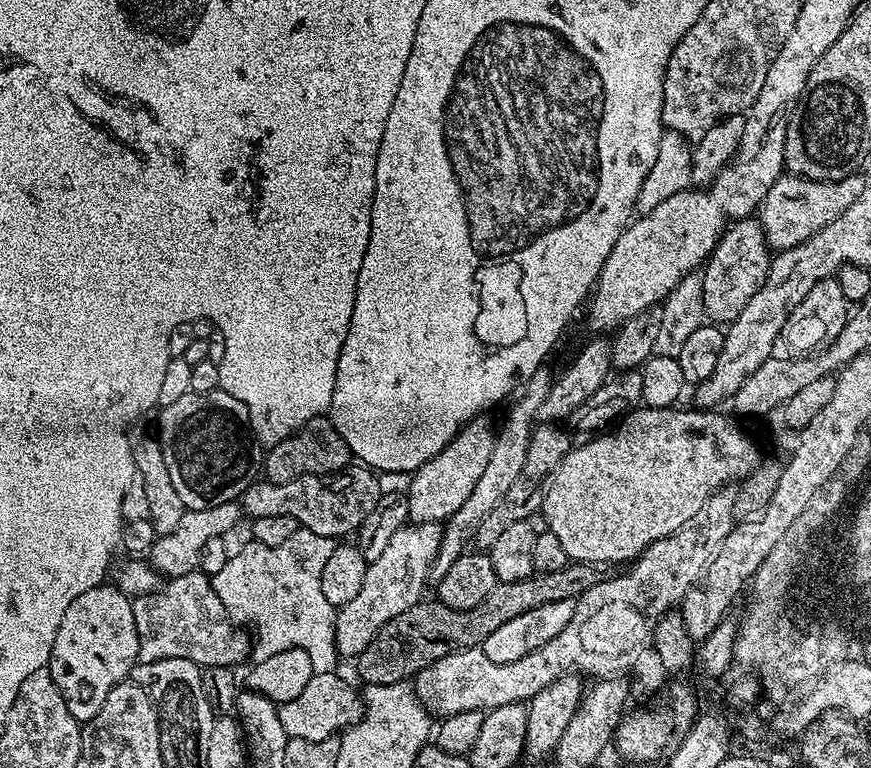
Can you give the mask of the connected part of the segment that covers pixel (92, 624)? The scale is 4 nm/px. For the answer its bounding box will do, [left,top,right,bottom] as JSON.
[46,582,140,722]

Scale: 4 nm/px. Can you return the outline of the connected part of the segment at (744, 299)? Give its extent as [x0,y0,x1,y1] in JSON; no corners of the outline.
[700,217,771,324]

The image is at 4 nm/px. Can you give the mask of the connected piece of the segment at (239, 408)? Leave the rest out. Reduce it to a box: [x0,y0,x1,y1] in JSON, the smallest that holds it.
[158,390,258,510]

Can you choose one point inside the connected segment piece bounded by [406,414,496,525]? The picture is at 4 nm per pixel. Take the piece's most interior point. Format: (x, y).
(438, 488)

